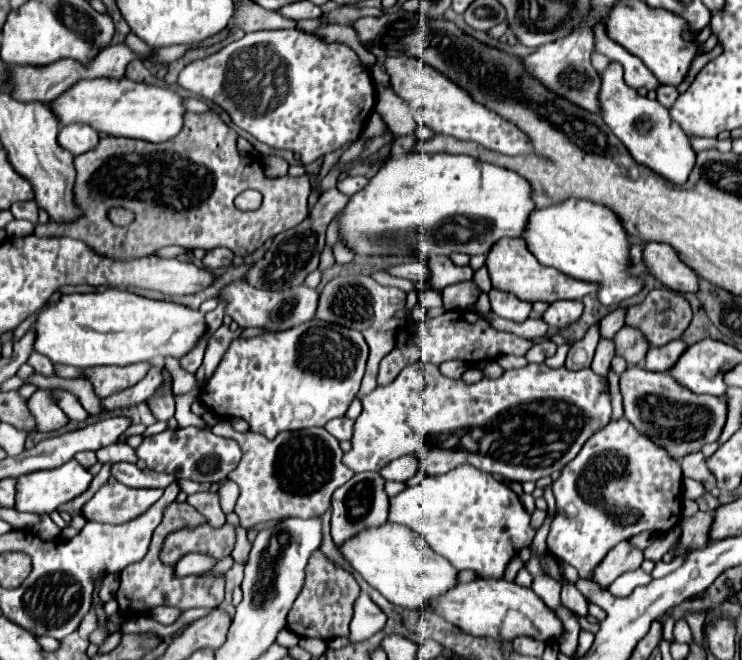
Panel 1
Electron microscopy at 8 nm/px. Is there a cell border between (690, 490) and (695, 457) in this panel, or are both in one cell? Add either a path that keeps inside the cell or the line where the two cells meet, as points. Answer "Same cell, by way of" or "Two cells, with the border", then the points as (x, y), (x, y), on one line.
Two cells, with the border (683, 477), (691, 478), (697, 480), (698, 482), (703, 482), (705, 484), (707, 492)

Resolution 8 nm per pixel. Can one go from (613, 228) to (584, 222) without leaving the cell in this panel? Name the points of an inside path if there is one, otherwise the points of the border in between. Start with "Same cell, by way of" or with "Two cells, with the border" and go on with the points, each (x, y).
Same cell, by way of (599, 223)

